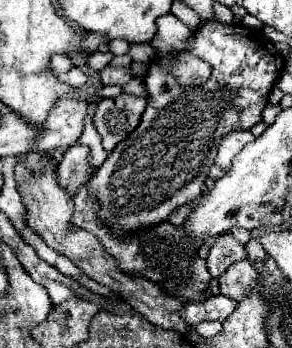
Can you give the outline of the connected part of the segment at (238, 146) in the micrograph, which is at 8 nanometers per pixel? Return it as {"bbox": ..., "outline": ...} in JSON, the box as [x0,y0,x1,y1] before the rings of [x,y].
{"bbox":[214,132,254,170],"outline":[[[230,132],[228,136],[224,136],[224,140],[220,140],[220,148],[218,148],[214,164],[222,170],[230,170],[232,158],[252,140],[254,140],[252,132]]]}

